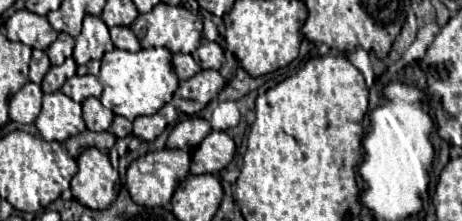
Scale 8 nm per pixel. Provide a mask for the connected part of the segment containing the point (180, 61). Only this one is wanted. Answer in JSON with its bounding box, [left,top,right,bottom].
[172,54,200,80]

